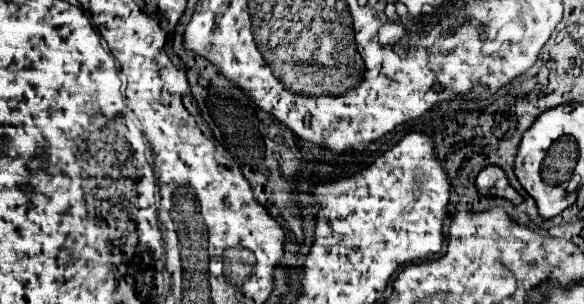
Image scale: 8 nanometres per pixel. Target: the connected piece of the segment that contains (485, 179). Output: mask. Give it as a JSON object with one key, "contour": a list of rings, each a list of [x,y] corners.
{"contour":[[[486,166],[478,178],[476,178],[476,188],[482,196],[492,196],[492,198],[506,198],[514,206],[522,202],[522,196],[508,184],[502,168],[498,166]]]}

